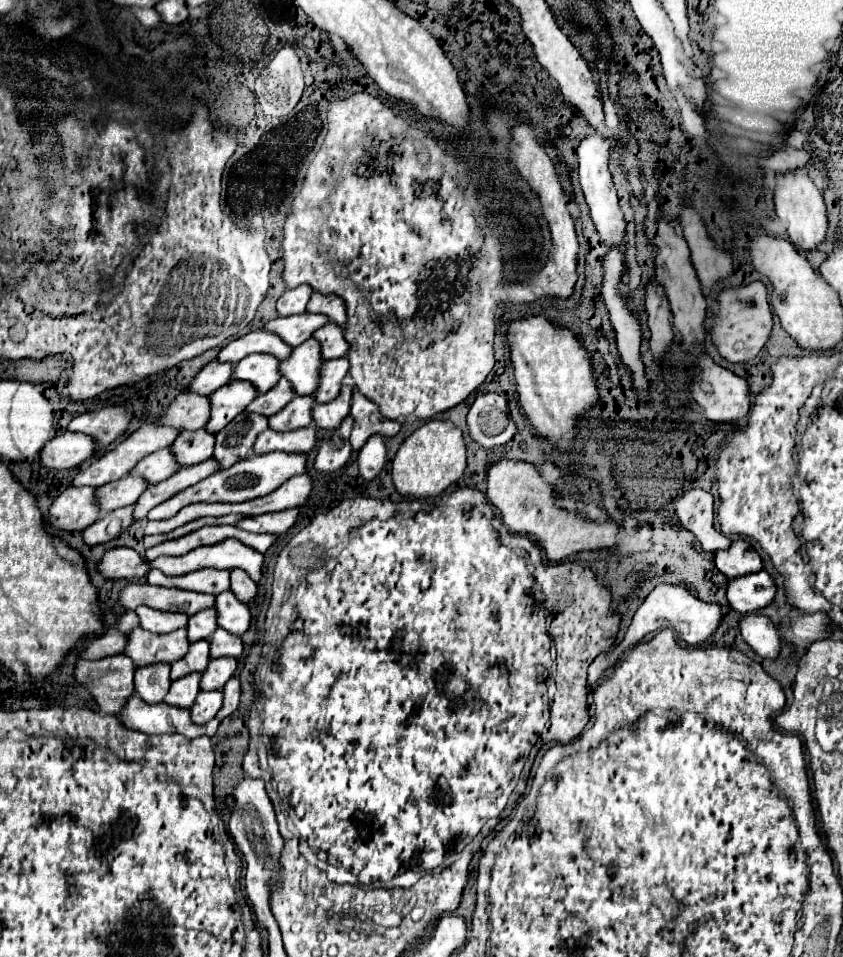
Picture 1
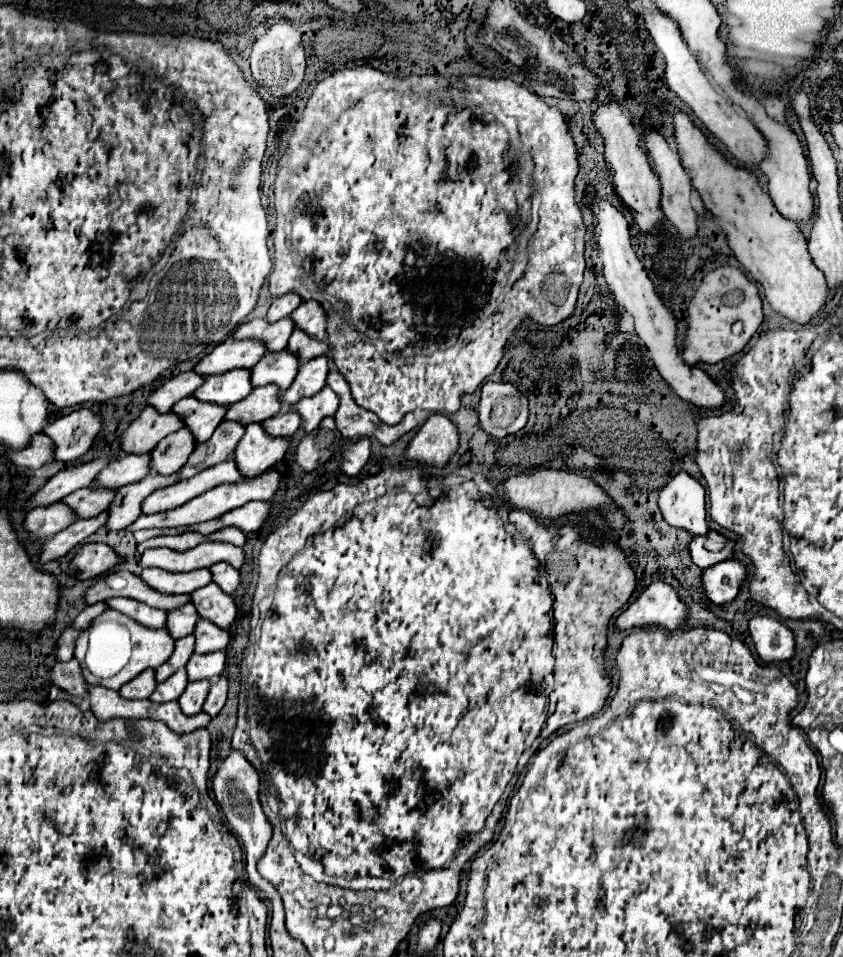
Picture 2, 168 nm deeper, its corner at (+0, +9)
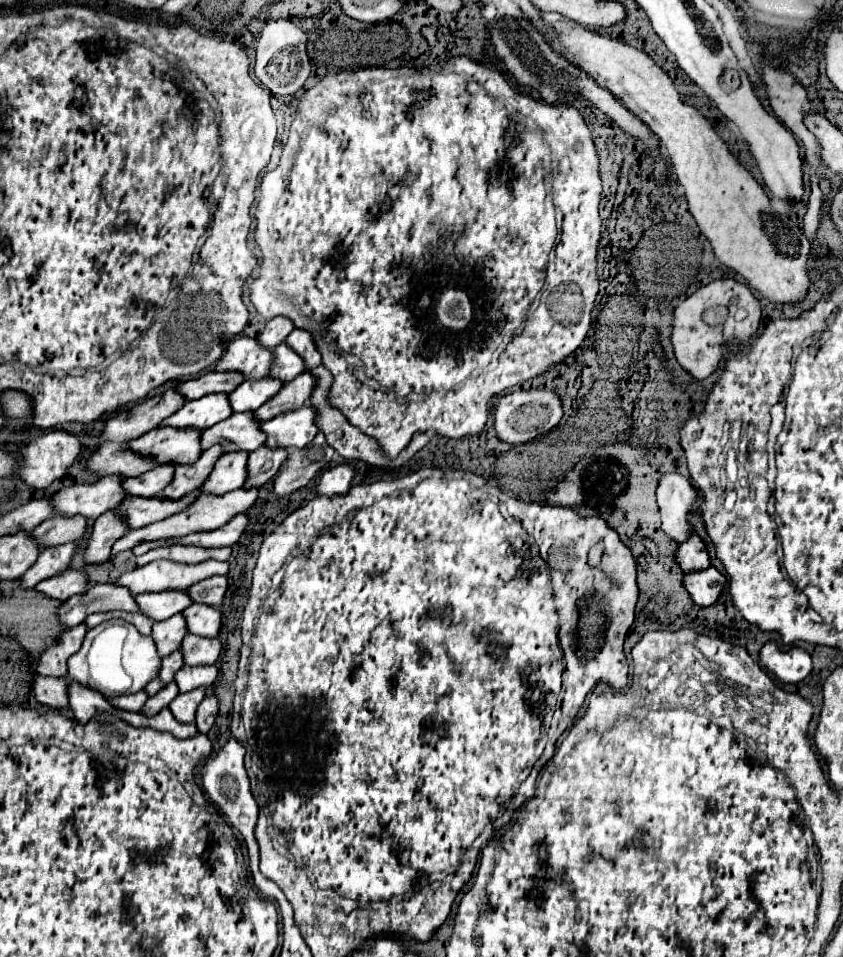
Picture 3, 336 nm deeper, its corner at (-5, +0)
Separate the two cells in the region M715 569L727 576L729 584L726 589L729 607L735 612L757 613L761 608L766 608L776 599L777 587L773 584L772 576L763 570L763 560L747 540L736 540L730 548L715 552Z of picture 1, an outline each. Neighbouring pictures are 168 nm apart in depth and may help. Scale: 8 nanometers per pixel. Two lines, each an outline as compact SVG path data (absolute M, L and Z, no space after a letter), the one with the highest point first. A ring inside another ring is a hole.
M743 539L732 542L730 548L715 552L714 559L715 569L728 579L763 570L763 560L753 544Z
M766 570L729 579L726 589L729 607L743 615L766 608L776 599L777 587L772 579Z

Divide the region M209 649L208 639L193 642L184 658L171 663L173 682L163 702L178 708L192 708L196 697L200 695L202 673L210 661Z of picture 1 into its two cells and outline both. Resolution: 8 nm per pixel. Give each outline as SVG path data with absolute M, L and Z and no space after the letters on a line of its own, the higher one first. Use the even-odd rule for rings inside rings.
M208 639L191 643L186 656L171 663L171 680L177 680L177 678L196 672L204 673L210 661L209 649Z
M196 672L173 680L163 702L178 708L191 709L196 697L200 695L201 676L201 672Z

